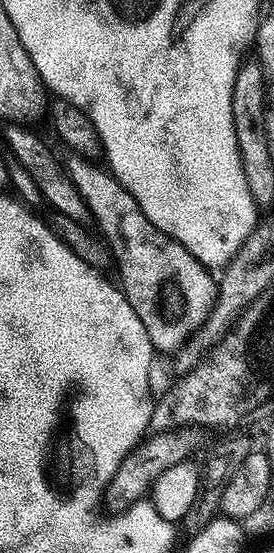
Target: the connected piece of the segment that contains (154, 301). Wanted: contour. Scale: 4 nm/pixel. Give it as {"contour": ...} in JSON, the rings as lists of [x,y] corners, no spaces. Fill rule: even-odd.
{"contour":[[[71,154],[68,157],[67,164],[65,162],[66,176],[85,202],[90,219],[99,223],[98,231],[111,249],[114,265],[117,268],[119,266],[119,280],[123,283],[124,294],[127,295],[126,307],[133,314],[137,314],[137,318],[141,318],[141,326],[145,326],[145,334],[149,334],[151,347],[156,353],[173,354],[196,332],[201,322],[209,318],[209,310],[215,304],[216,277],[200,260],[193,258],[193,254],[189,254],[185,246],[157,230],[157,226],[153,226],[153,222],[145,218],[143,205],[137,203],[133,194],[129,194],[129,190],[121,186],[119,179],[112,176],[106,167],[98,168],[96,161],[86,156]]]}

